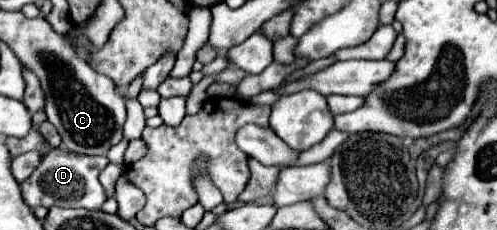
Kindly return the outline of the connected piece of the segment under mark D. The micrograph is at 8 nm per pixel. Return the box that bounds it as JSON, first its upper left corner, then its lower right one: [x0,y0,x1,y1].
[23,148,109,210]

